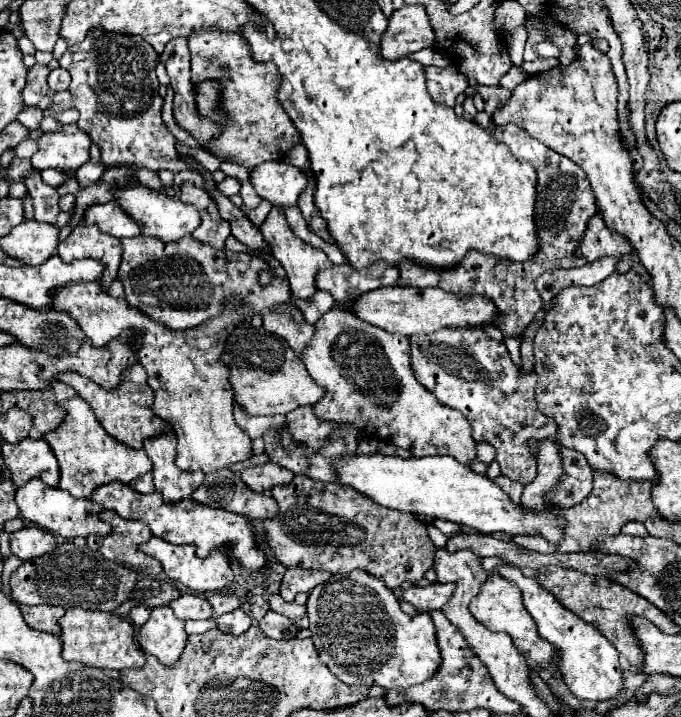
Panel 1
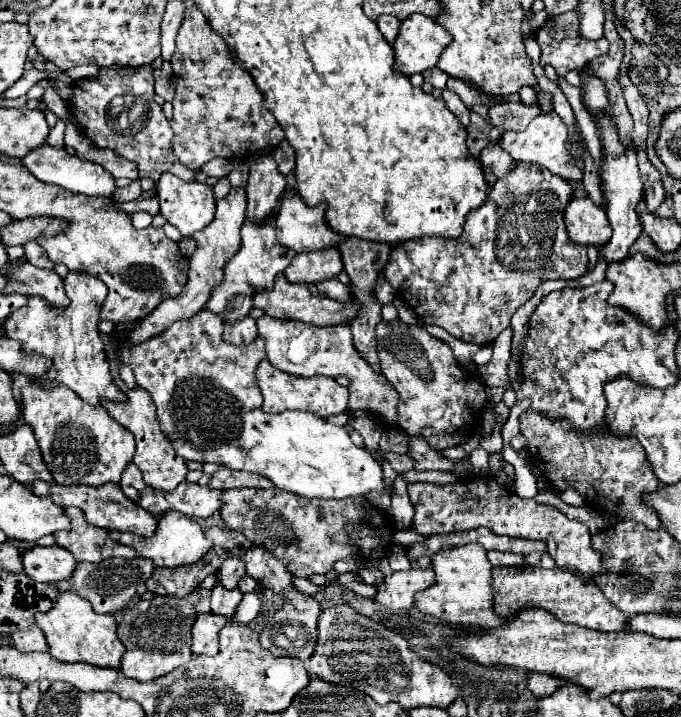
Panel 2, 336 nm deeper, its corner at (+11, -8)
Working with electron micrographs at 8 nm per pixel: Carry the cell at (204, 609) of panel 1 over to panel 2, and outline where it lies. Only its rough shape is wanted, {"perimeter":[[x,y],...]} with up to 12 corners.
{"perimeter":[[199,612],[191,630],[191,650],[203,656],[217,654],[217,632],[227,620]]}

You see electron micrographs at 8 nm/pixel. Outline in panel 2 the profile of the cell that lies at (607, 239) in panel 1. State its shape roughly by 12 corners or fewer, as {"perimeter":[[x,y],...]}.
{"perimeter":[[573,198],[565,210],[571,242],[609,242],[605,210],[589,198]]}

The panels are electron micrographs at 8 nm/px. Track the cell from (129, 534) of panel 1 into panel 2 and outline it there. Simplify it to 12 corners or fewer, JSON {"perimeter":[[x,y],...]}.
{"perimeter":[[65,508],[69,532],[55,532],[77,562],[137,556],[105,528],[89,524],[79,508]]}

